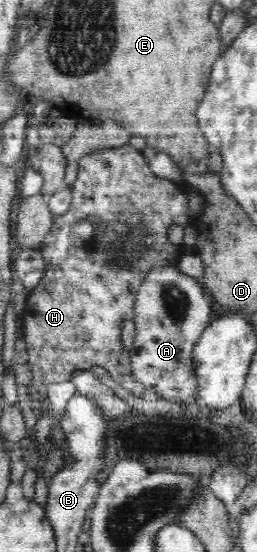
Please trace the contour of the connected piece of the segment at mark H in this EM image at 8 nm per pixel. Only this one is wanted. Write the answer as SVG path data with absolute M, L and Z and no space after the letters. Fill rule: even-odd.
M128 144L119 148L110 148L89 153L80 159L79 166L77 167L77 178L71 189L71 194L73 196L71 209L61 217L54 218L53 227L39 247L45 262L45 273L41 283L38 284L38 287L28 295L25 308L20 315L20 318L22 319L21 327L23 328L23 339L25 340L29 357L29 368L32 372L32 379L27 386L27 393L30 395L30 399L35 399L37 394L42 396L41 394L45 387L52 385L53 383L68 381L72 372L78 370L90 370L95 365L103 367L105 371L107 371L106 373L108 373L118 385L126 388L127 391L132 393L132 395L135 395L136 397L148 395L145 387L140 382L136 381L132 375L129 362L129 351L126 350L123 355L123 323L127 319L130 319L130 317L133 317L133 307L137 298L138 290L140 289L140 285L142 285L146 280L146 277L150 274L150 271L159 268L174 268L179 263L178 255L181 247L170 243L167 236L169 230L173 228L173 225L186 226L189 224L190 213L188 210L188 199L184 186L185 184L183 183L174 183L170 180L158 177L152 172L152 170L150 170L142 151L136 150ZM91 216L96 216L96 218L98 218L98 222L100 222L100 234L94 241L87 244L89 248L75 248L73 240L73 225L86 222Z

